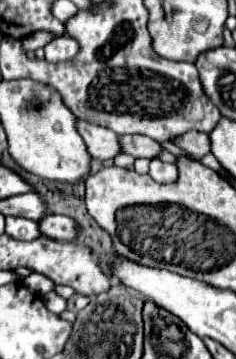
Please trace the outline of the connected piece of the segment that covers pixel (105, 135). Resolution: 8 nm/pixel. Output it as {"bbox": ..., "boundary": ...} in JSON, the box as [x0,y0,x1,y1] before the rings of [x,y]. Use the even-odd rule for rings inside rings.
{"bbox":[77,121,123,161],"boundary":[[[77,121],[77,129],[81,131],[81,137],[85,139],[89,153],[95,159],[107,161],[107,159],[115,159],[119,153],[123,153],[117,133],[113,133],[105,127],[93,127],[91,123],[85,123],[85,121]]]}

